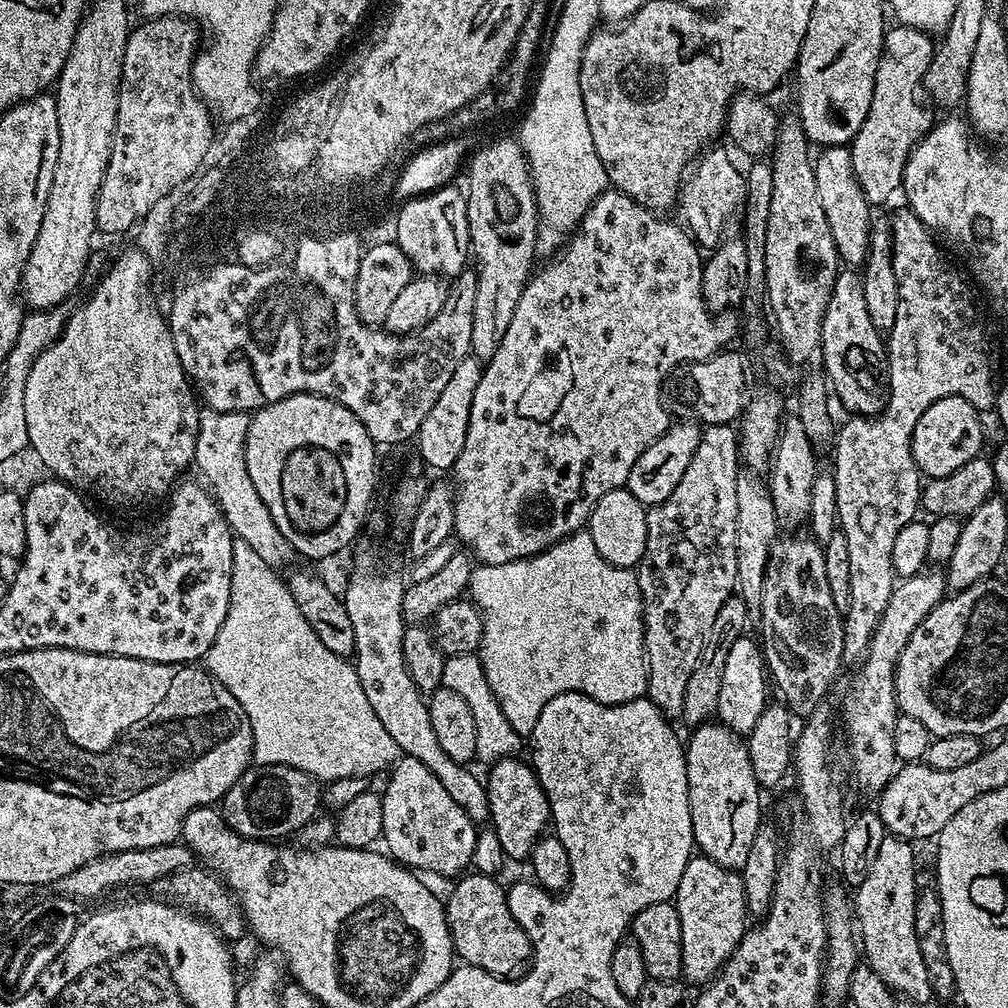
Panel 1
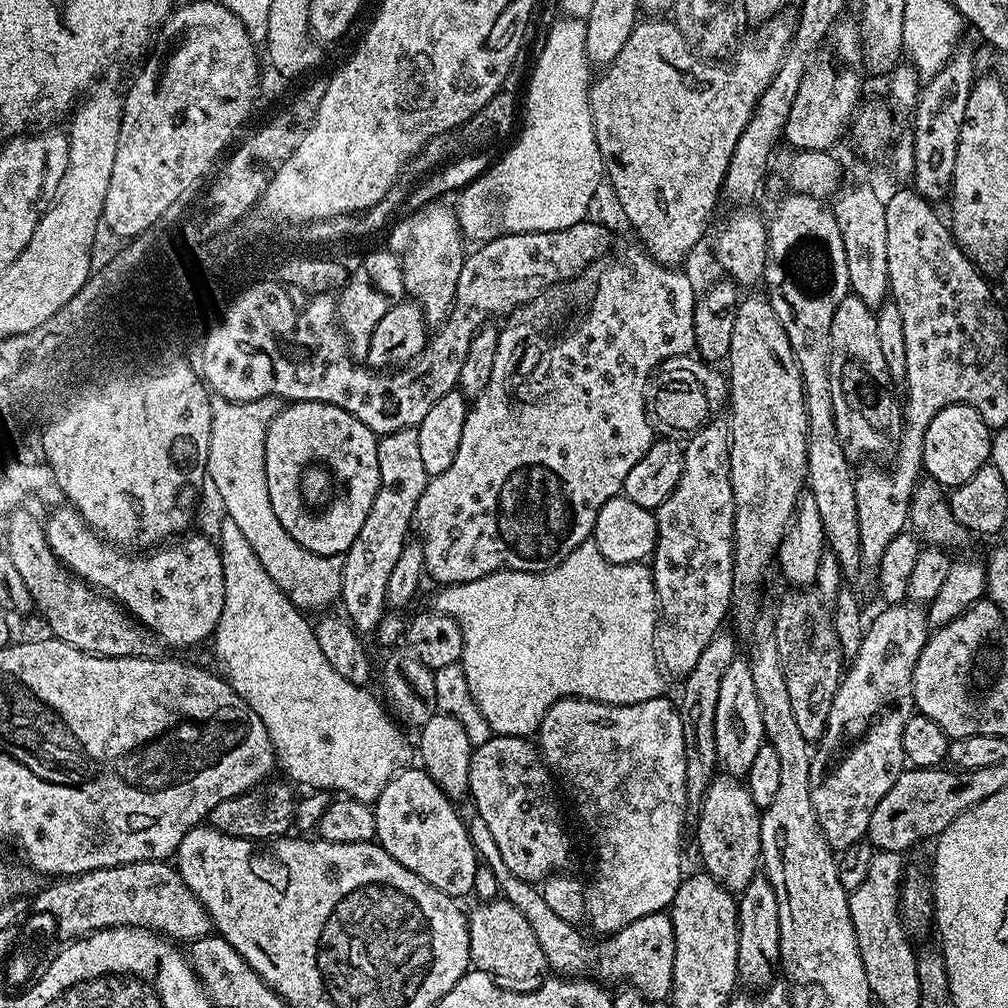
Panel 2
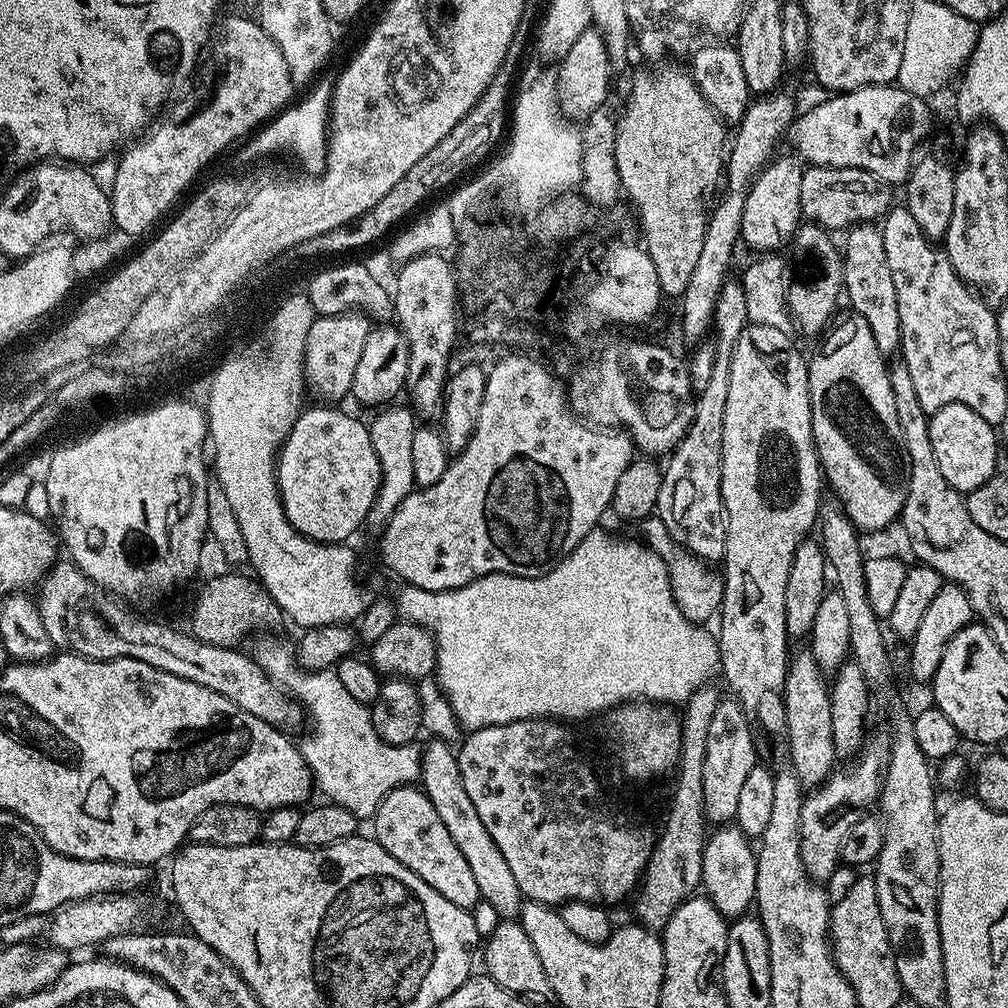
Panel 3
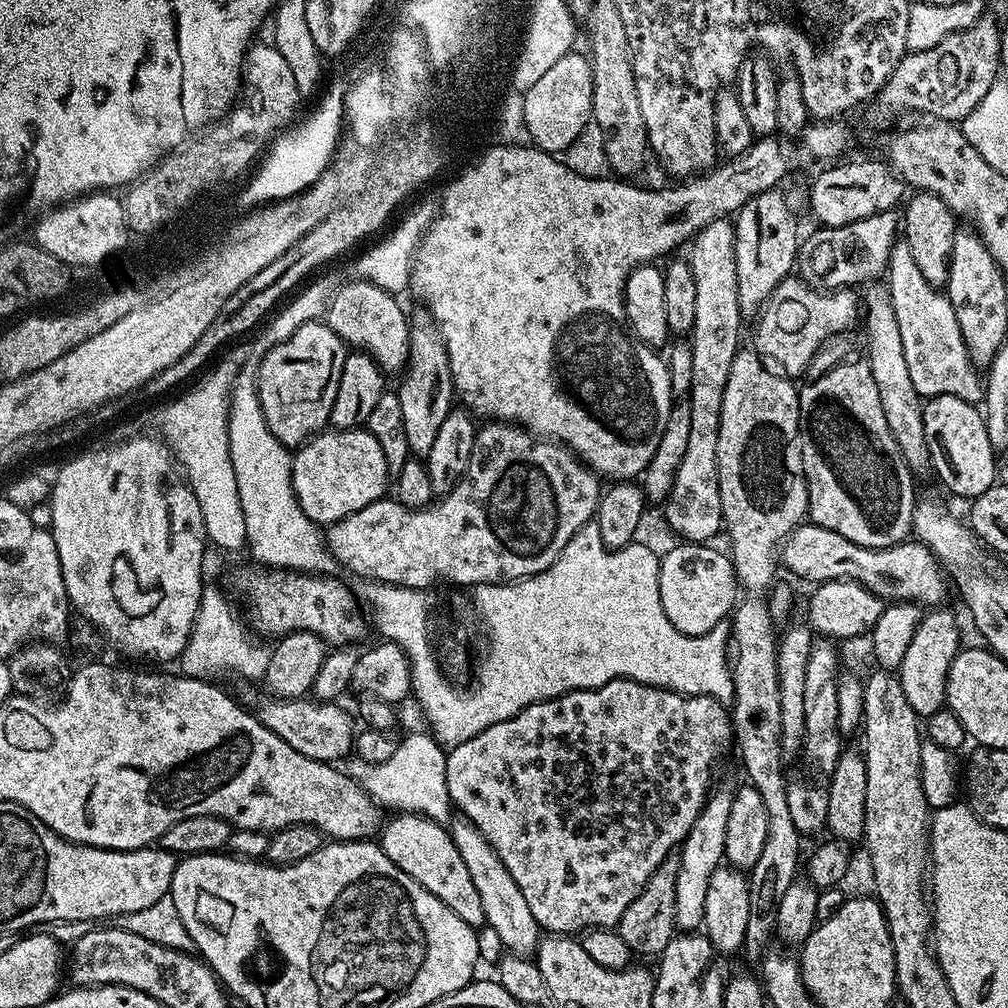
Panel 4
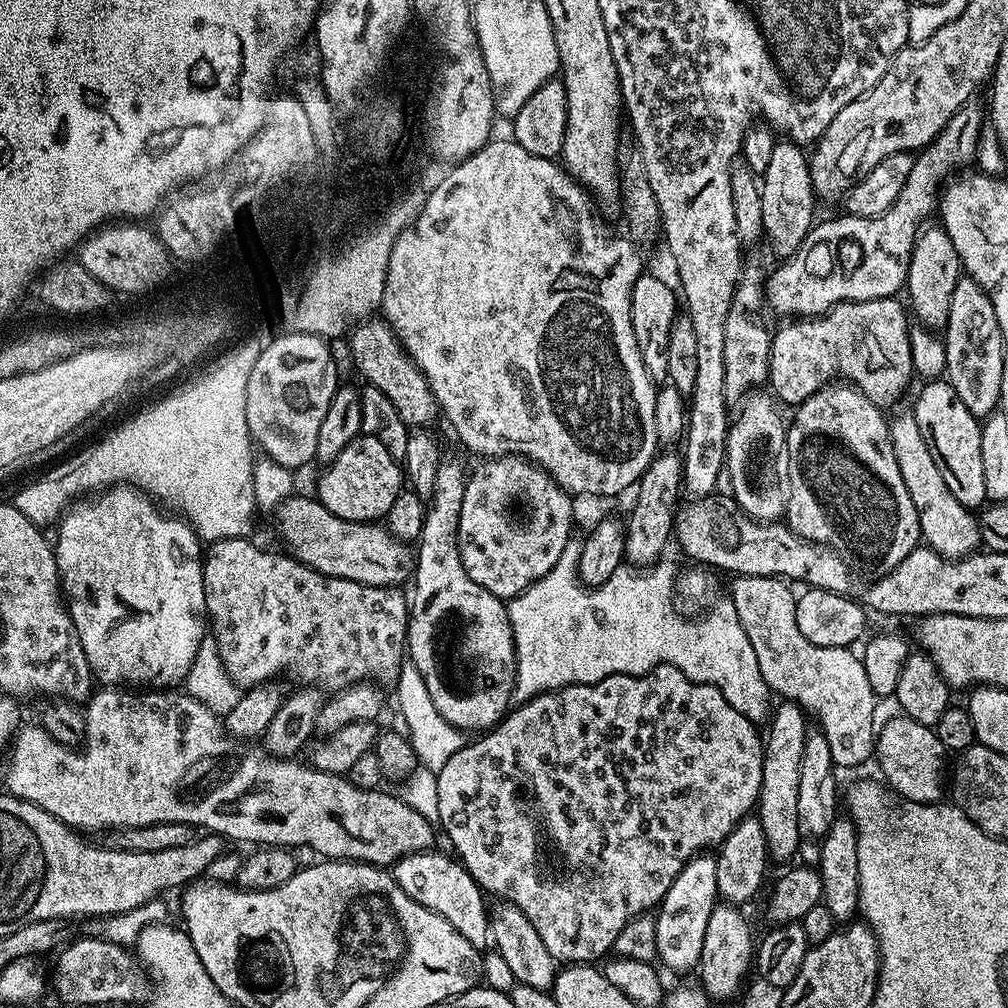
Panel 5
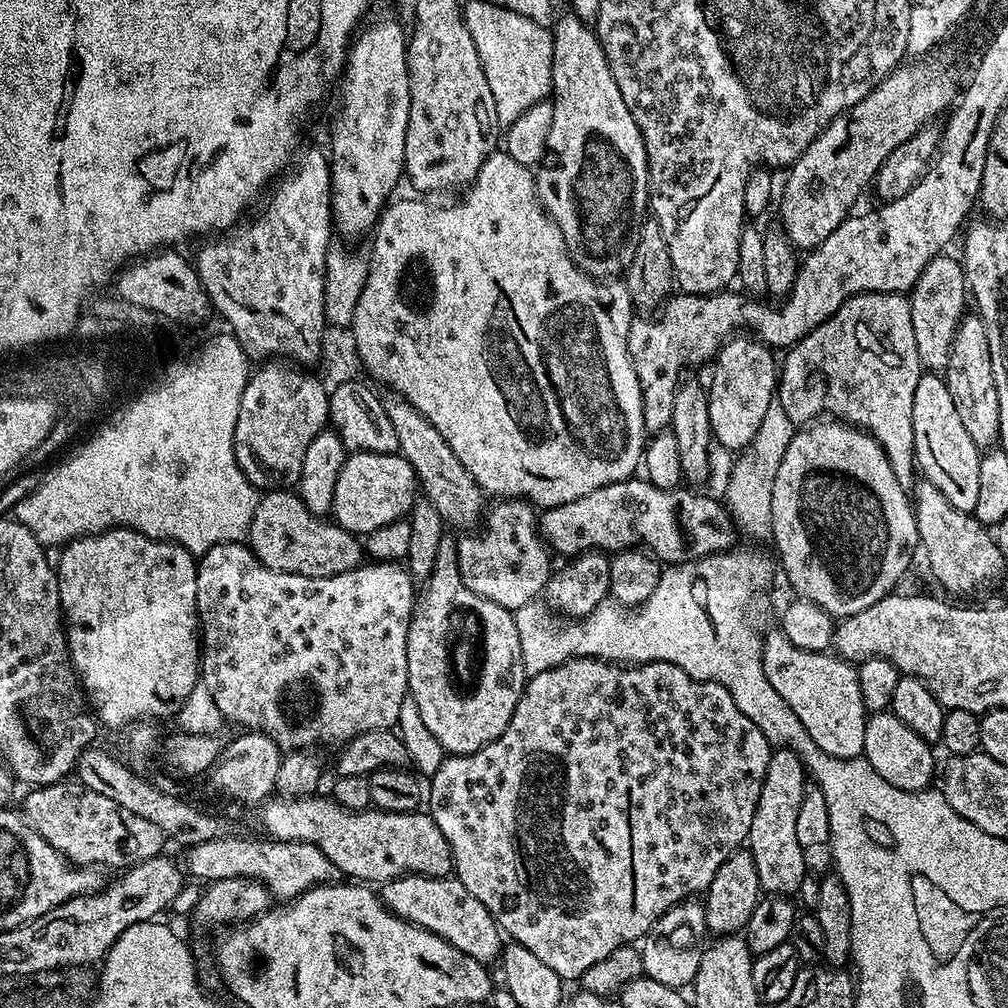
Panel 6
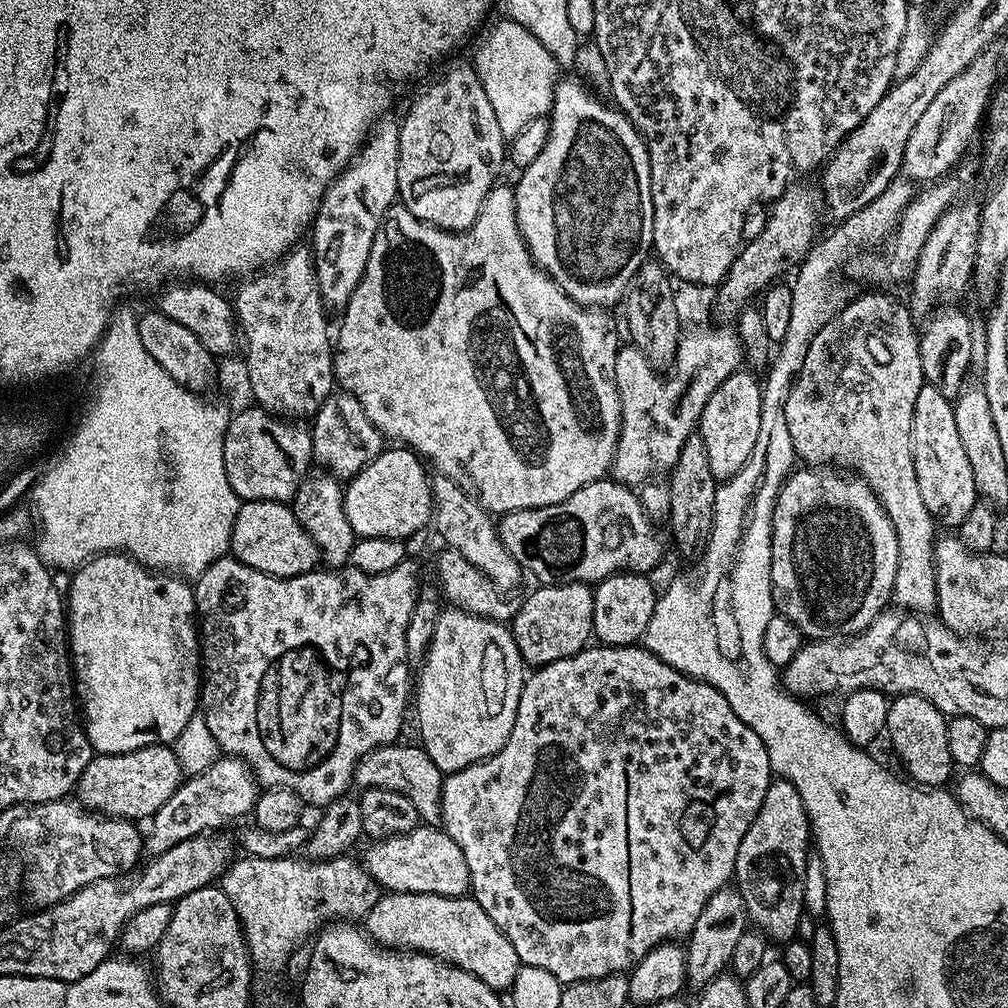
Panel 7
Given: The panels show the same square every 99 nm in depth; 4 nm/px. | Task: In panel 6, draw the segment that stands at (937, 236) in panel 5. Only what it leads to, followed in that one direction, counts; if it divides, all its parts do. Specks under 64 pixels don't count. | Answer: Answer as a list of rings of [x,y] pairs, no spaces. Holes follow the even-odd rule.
[[[941,254],[935,256],[922,270],[918,282],[910,290],[910,322],[914,322],[914,343],[918,345],[918,358],[920,359],[921,365],[932,374],[940,374],[947,369],[948,363],[950,362],[950,350],[956,337],[956,331],[961,320],[966,315],[964,296],[966,300],[970,292],[964,274],[963,263],[957,257],[955,260],[954,257],[948,255]]]

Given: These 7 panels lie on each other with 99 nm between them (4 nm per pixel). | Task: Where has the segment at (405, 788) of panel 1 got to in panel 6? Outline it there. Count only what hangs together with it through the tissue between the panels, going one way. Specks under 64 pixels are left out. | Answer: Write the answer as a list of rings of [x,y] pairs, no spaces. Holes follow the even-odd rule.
[[[400,876],[396,880],[388,880],[379,885],[378,895],[389,912],[418,924],[438,934],[443,940],[448,940],[462,954],[470,954],[480,964],[491,965],[491,960],[501,955],[502,933],[495,918],[462,886],[462,882],[447,876]]]

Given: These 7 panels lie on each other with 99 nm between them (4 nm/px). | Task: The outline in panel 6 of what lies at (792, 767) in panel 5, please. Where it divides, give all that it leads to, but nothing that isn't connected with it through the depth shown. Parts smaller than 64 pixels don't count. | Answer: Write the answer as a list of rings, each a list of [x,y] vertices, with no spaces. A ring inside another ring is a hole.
[[[777,747],[769,755],[766,774],[762,782],[762,794],[758,794],[758,806],[754,810],[754,822],[750,822],[747,851],[754,858],[754,870],[758,870],[758,882],[765,893],[777,896],[796,894],[806,877],[802,846],[798,846],[798,809],[806,787],[806,769],[800,755],[790,748]]]

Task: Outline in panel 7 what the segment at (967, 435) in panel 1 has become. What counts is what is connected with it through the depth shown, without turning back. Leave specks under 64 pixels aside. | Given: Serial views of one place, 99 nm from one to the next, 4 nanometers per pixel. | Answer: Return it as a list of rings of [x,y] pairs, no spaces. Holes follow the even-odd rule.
[[[925,382],[922,390],[918,390],[918,402],[914,402],[914,422],[912,423],[912,449],[914,450],[914,470],[918,474],[918,490],[922,490],[922,502],[926,502],[926,510],[930,510],[933,520],[944,524],[945,529],[959,529],[960,523],[970,514],[970,510],[978,502],[974,474],[970,470],[970,461],[966,458],[966,450],[958,438],[958,426],[954,426],[953,401],[942,394],[934,385]]]

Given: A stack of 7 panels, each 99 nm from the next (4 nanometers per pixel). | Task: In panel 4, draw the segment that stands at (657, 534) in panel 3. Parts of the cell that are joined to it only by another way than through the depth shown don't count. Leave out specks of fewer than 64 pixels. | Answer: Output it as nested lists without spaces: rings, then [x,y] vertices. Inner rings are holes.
[[[680,542],[678,546],[663,553],[659,574],[659,598],[662,599],[663,613],[669,618],[670,624],[679,633],[687,636],[701,636],[708,633],[710,629],[721,623],[724,619],[724,602],[735,603],[739,597],[739,580],[733,570],[731,557],[712,548],[713,545],[702,543],[693,544],[691,542]]]

